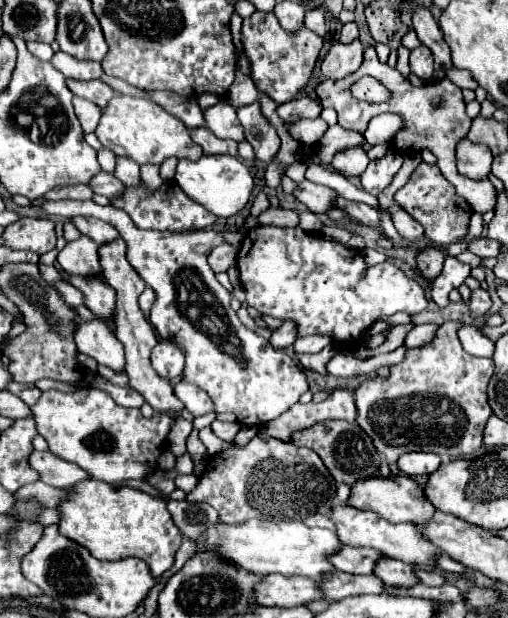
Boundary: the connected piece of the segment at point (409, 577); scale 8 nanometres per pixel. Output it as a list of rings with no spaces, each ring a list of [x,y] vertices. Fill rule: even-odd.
[[[382,559],[376,567],[376,575],[390,587],[394,589],[410,589],[410,587],[416,587],[420,583],[416,571],[414,571],[414,565],[408,565],[404,561],[398,561],[398,559]]]

